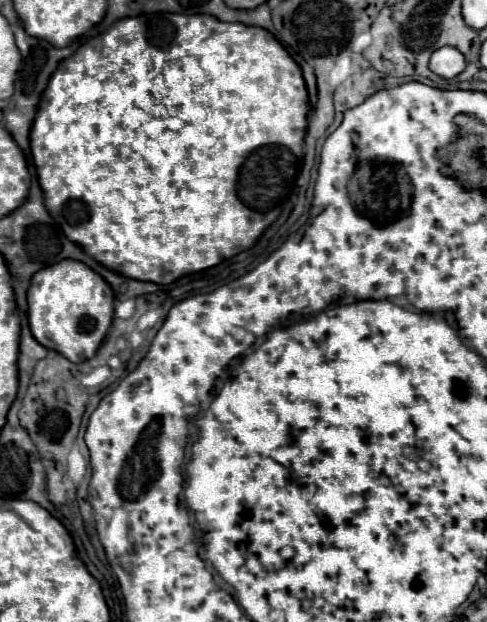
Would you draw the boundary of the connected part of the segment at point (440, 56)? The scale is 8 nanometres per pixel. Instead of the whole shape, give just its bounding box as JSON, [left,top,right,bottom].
[430,46,464,78]

